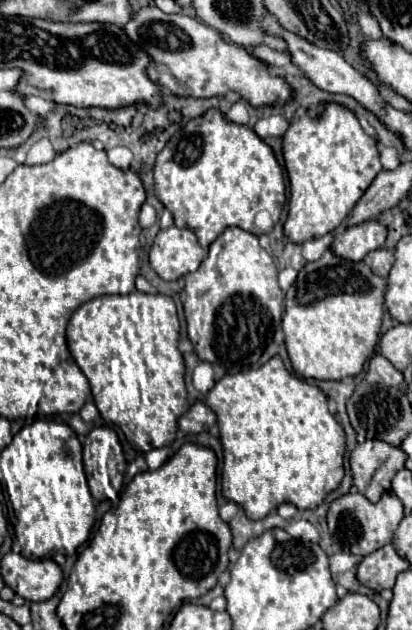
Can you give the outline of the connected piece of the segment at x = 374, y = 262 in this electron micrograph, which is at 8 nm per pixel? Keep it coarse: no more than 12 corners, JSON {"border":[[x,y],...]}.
{"border":[[386,248],[370,252],[364,262],[382,278],[394,264],[394,252]]}

